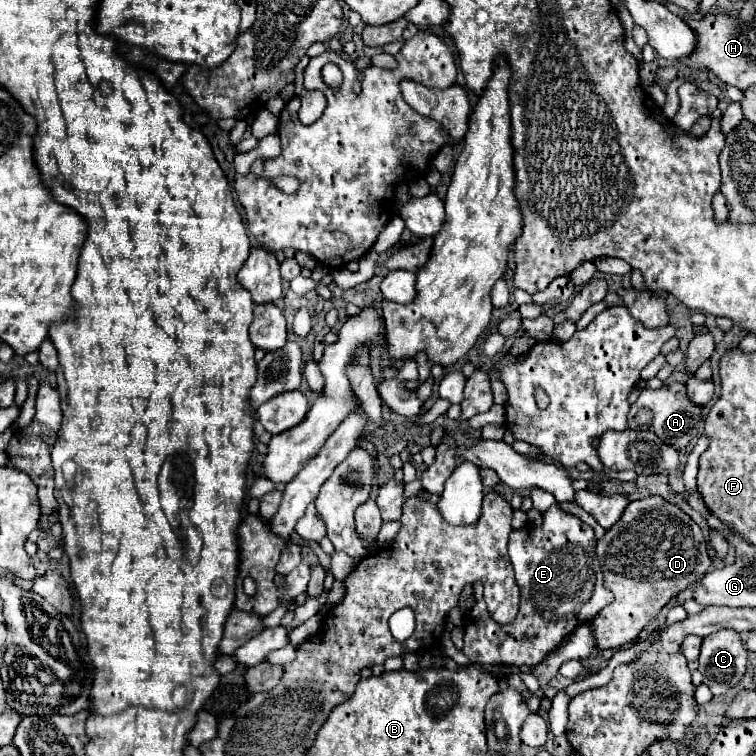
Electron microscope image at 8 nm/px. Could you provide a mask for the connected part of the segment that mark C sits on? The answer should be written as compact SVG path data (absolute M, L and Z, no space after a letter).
M720 629L704 637L698 663L712 695L724 695L726 689L740 683L748 665L748 649L736 631Z

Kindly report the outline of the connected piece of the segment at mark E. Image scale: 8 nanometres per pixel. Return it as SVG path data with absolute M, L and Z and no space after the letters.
M554 503L544 513L544 523L540 529L534 529L532 525L526 525L524 529L512 531L508 541L508 557L512 561L512 567L516 569L516 583L520 587L520 611L518 617L508 623L500 625L496 623L484 603L484 597L478 595L480 589L474 589L476 605L468 613L468 623L464 631L464 655L470 659L470 663L478 665L538 665L550 651L554 651L568 633L572 633L578 625L588 623L594 619L608 603L612 603L612 593L602 583L602 571L600 561L596 557L596 537L590 525L586 525L576 515L562 511L558 503Z

